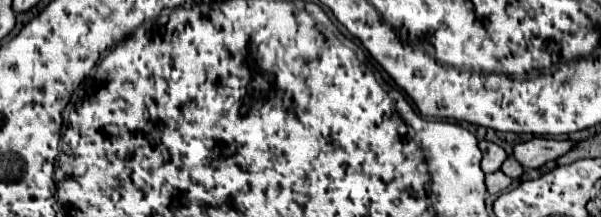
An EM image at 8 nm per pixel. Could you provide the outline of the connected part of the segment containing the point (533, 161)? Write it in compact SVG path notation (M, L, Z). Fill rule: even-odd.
M531 139L513 147L513 157L525 169L537 169L547 161L555 161L573 147L573 141L555 141L555 139Z

